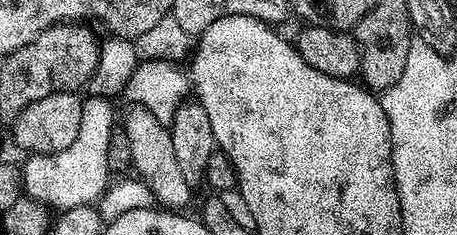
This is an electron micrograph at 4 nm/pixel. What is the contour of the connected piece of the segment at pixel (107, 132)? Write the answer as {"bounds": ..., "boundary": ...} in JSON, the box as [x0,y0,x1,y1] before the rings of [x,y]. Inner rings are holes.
{"bounds":[23,97,113,208],"boundary":[[[86,97],[81,103],[83,120],[79,136],[75,136],[74,142],[63,148],[63,152],[26,157],[26,162],[23,162],[27,169],[26,193],[40,198],[55,208],[87,205],[98,201],[111,182],[109,141],[113,138],[113,104],[107,98]]]}

